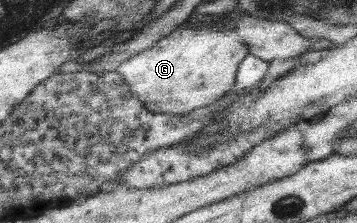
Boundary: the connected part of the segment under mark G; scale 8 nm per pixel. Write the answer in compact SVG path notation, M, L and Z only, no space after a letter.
M212 20L210 24L204 26L194 26L187 21L168 36L155 42L152 48L122 62L122 66L117 71L124 75L134 95L150 112L184 115L218 103L236 86L240 65L250 54L250 48L240 40L240 34L236 34L234 28L224 28L222 21L224 20Z

